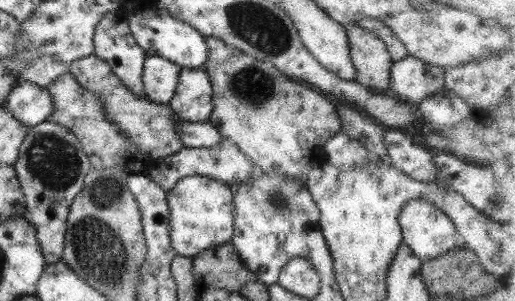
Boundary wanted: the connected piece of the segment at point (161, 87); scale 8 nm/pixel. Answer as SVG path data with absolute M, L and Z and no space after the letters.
M148 56L142 75L143 88L147 100L153 103L168 104L179 81L181 67L164 60L160 56Z

